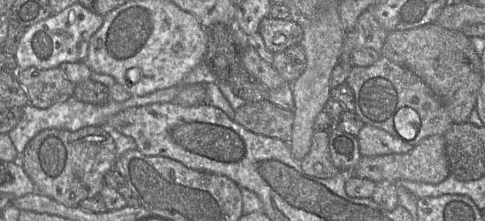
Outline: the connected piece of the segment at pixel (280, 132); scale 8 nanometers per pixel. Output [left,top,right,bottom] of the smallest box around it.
[234,100,294,143]

